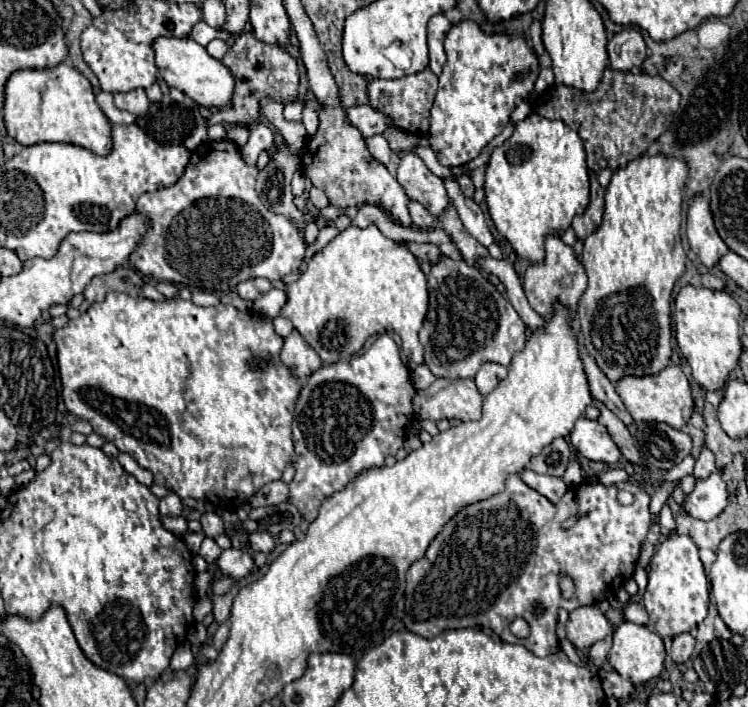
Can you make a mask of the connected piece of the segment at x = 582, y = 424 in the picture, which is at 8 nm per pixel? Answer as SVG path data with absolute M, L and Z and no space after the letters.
M581 417L571 431L571 445L577 449L579 455L591 461L603 463L617 463L621 459L621 451L609 437L607 429L597 421Z

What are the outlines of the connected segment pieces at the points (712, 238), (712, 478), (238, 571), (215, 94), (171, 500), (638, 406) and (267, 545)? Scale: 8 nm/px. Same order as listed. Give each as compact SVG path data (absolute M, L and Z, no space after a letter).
M697 193L697 197L693 197L689 205L687 239L689 239L691 249L707 267L713 267L719 261L719 257L727 253L727 245L721 241L713 225L709 199L703 193Z
M711 473L707 479L697 479L695 489L685 497L683 507L695 519L715 519L727 507L727 489L721 475Z
M225 549L221 557L217 559L217 567L223 575L229 575L233 579L243 579L253 569L253 557L249 551L241 549Z
M157 37L153 41L155 51L155 63L159 69L159 77L179 91L183 91L187 97L191 97L201 107L225 107L231 101L235 79L229 73L229 69L213 59L207 49L199 43L195 43L191 37Z
M169 493L159 501L159 513L163 517L179 517L183 513L183 503L177 493Z
M669 365L659 375L651 375L651 377L625 377L617 381L615 387L635 421L667 423L673 429L683 429L689 423L689 417L693 413L691 387L689 387L689 379L683 375L681 367L677 365Z
M251 533L249 535L249 545L251 545L253 551L271 553L275 549L275 539L269 533Z

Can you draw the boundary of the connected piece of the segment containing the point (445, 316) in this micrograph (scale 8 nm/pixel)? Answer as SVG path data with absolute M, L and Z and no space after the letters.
M447 257L445 261L431 265L427 283L429 311L419 331L419 339L425 349L425 365L431 373L445 379L473 379L487 361L509 367L513 355L525 347L527 329L489 279L477 267Z

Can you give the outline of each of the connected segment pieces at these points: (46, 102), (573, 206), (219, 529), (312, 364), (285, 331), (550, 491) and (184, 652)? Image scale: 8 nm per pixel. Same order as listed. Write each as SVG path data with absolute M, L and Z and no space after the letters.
M59 63L49 69L21 69L11 73L5 83L5 103L3 103L3 121L7 135L21 145L39 145L39 143L71 143L83 149L89 149L95 155L107 155L111 151L111 123L95 103L95 95L87 77L83 77L75 67Z
M531 113L527 119L519 121L515 125L515 131L513 135L501 145L501 147L495 147L493 153L491 153L491 159L487 163L487 171L485 171L485 201L489 205L489 213L491 213L491 219L497 227L497 231L511 243L511 247L515 249L515 253L531 263L541 263L545 259L545 237L549 237L549 233L557 233L561 235L565 229L571 227L571 221L575 215L581 215L585 213L585 209L589 207L589 171L587 171L587 163L585 163L585 151L583 151L583 141L581 137L571 131L563 121L551 121L551 119L545 119L545 117L539 117L537 113Z
M203 513L199 523L203 525L203 531L207 537L217 537L223 533L223 521L217 513Z
M293 331L285 339L285 345L281 349L281 361L291 369L293 377L297 377L299 381L307 379L313 371L321 367L319 355L303 341L303 337L297 331Z
M277 316L273 319L273 325L276 333L282 338L288 336L293 330L292 323L288 319L281 316Z
M523 471L521 473L521 479L531 487L535 489L537 493L541 493L543 497L547 497L549 501L557 503L561 501L561 497L567 493L567 485L563 483L563 479L559 477L553 477L553 475L539 475L539 473L533 473L533 471Z
M183 643L175 649L173 657L171 657L171 665L169 669L171 671L179 671L179 669L189 669L193 665L193 653L191 653L191 647L189 643Z

